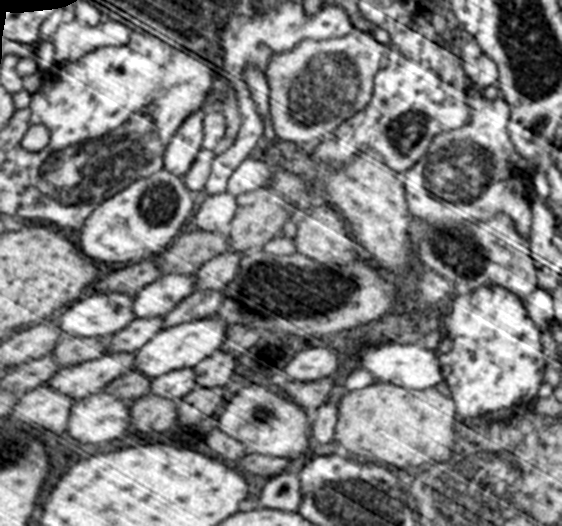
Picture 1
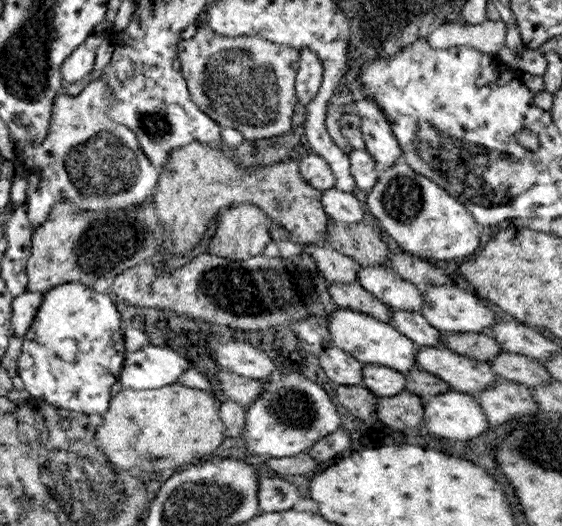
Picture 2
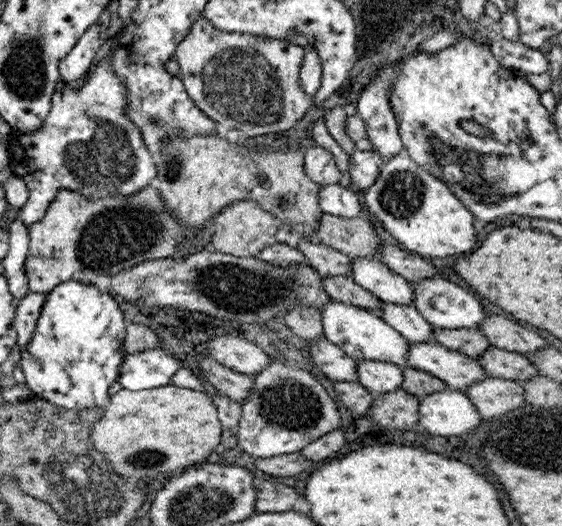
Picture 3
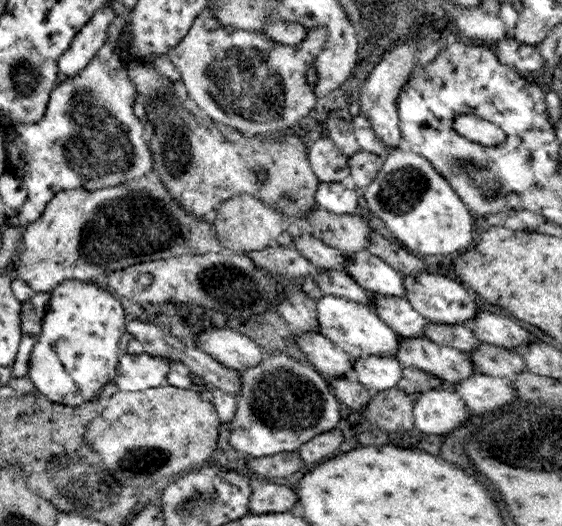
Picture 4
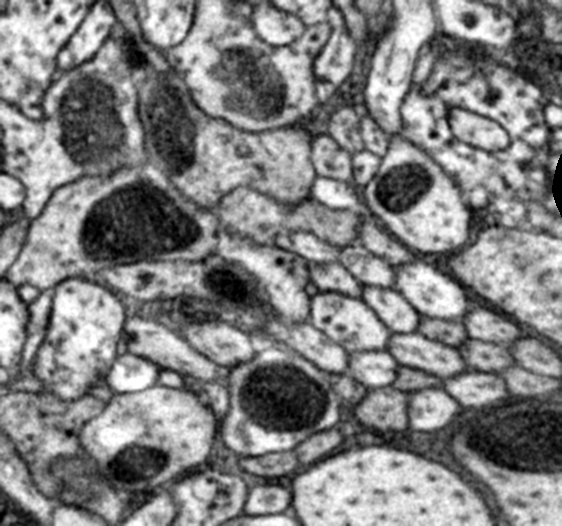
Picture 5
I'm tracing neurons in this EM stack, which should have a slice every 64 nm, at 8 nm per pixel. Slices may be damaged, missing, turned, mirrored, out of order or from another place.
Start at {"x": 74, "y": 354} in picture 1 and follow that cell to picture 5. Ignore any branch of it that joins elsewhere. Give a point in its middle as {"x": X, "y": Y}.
{"x": 450, "y": 333}

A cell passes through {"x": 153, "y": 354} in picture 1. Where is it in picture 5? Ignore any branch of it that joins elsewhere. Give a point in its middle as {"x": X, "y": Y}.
{"x": 349, "y": 322}

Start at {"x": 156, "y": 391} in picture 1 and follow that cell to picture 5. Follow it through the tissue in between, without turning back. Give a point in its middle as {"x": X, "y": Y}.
{"x": 373, "y": 369}

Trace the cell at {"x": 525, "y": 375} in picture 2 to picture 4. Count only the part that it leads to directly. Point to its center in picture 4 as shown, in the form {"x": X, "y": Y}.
{"x": 491, "y": 360}

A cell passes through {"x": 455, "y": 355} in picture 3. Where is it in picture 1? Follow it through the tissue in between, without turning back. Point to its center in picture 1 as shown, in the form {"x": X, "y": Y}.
{"x": 91, "y": 377}

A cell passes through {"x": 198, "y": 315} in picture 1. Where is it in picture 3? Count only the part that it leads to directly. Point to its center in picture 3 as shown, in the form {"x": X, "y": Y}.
{"x": 343, "y": 290}

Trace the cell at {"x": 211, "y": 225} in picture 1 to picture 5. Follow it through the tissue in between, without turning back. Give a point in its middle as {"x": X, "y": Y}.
{"x": 336, "y": 195}

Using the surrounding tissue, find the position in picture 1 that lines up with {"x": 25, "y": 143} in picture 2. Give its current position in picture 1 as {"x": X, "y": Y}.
{"x": 536, "y": 143}

